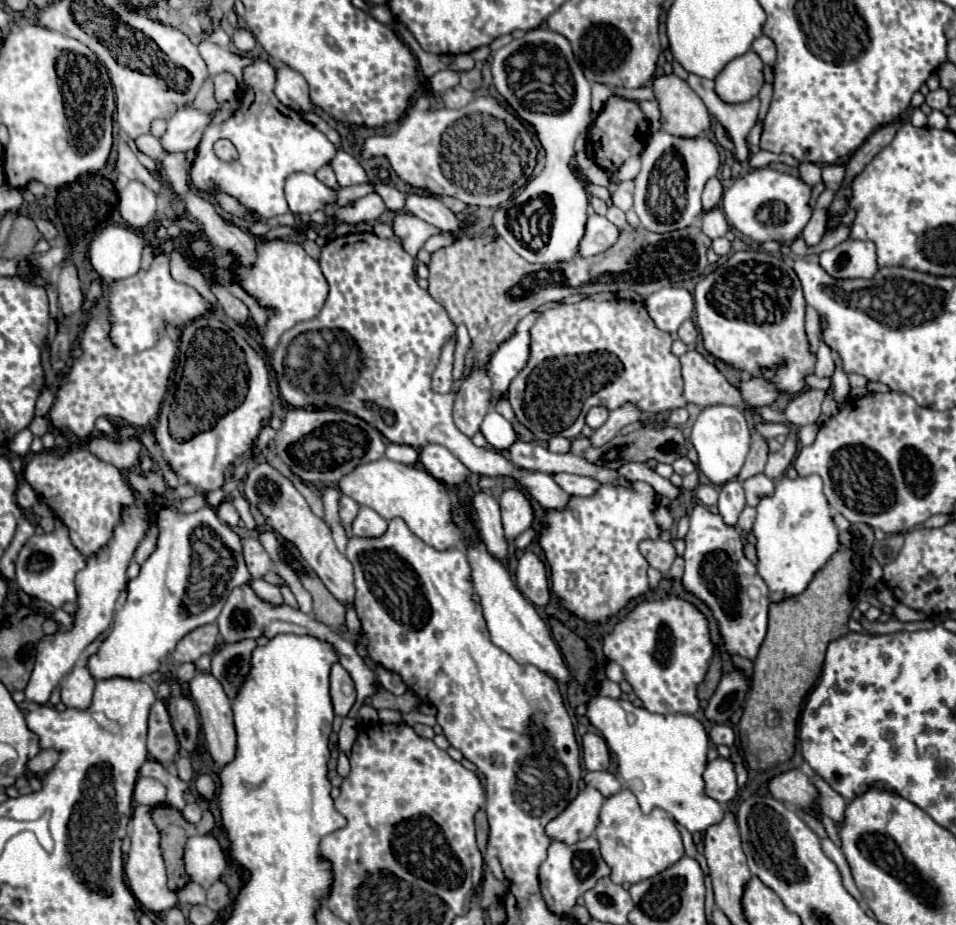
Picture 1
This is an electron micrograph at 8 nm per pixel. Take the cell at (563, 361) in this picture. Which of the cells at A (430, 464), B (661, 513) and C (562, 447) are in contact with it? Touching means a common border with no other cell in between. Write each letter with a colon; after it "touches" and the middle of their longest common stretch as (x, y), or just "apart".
A: apart
B: apart
C: touches (559, 436)

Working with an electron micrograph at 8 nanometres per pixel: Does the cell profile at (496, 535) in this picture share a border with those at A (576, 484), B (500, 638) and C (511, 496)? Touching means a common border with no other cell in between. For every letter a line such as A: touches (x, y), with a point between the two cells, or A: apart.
A: apart
B: touches (492, 555)
C: touches (501, 519)

